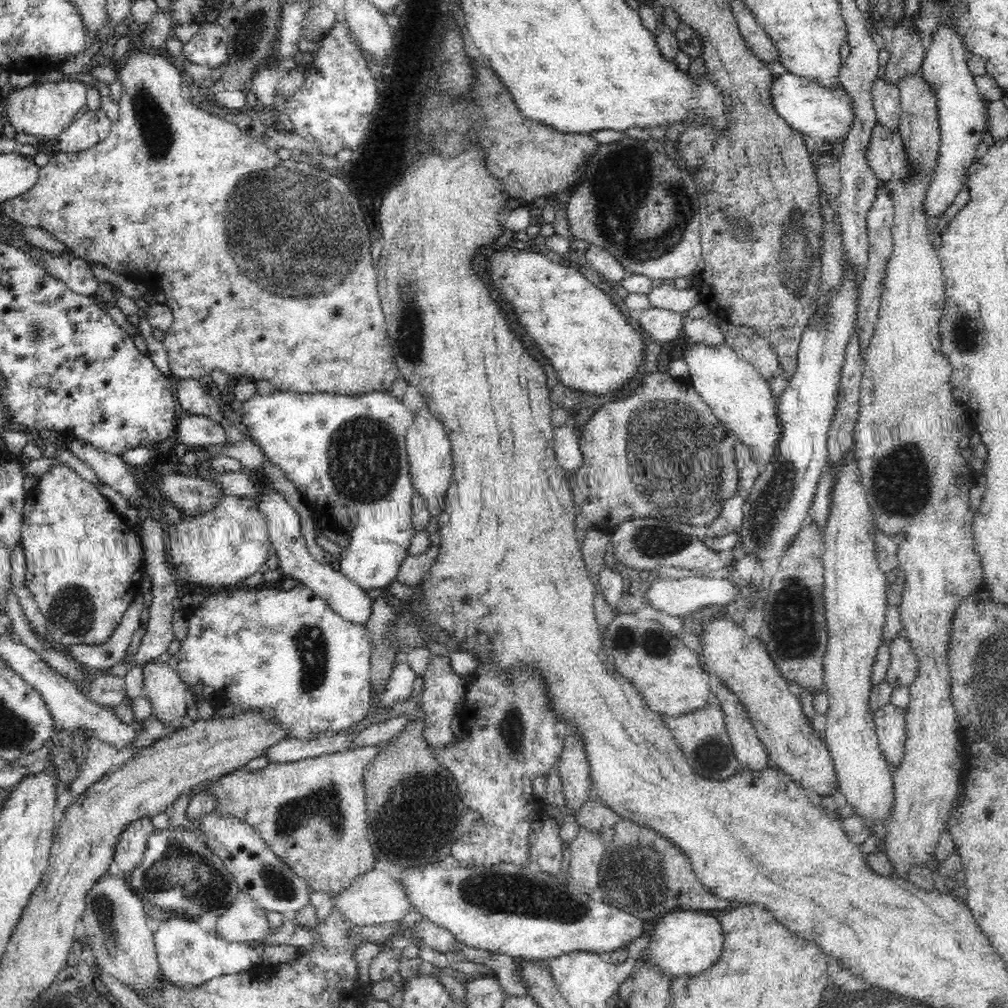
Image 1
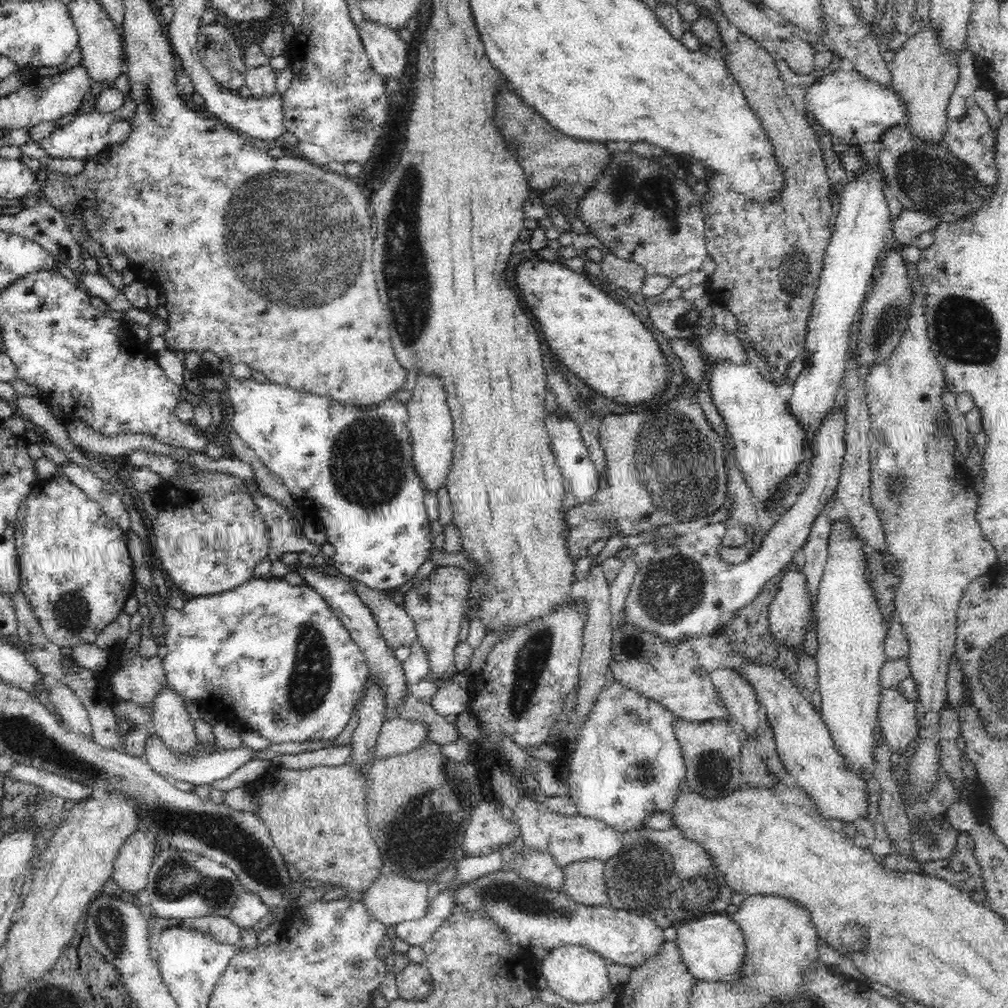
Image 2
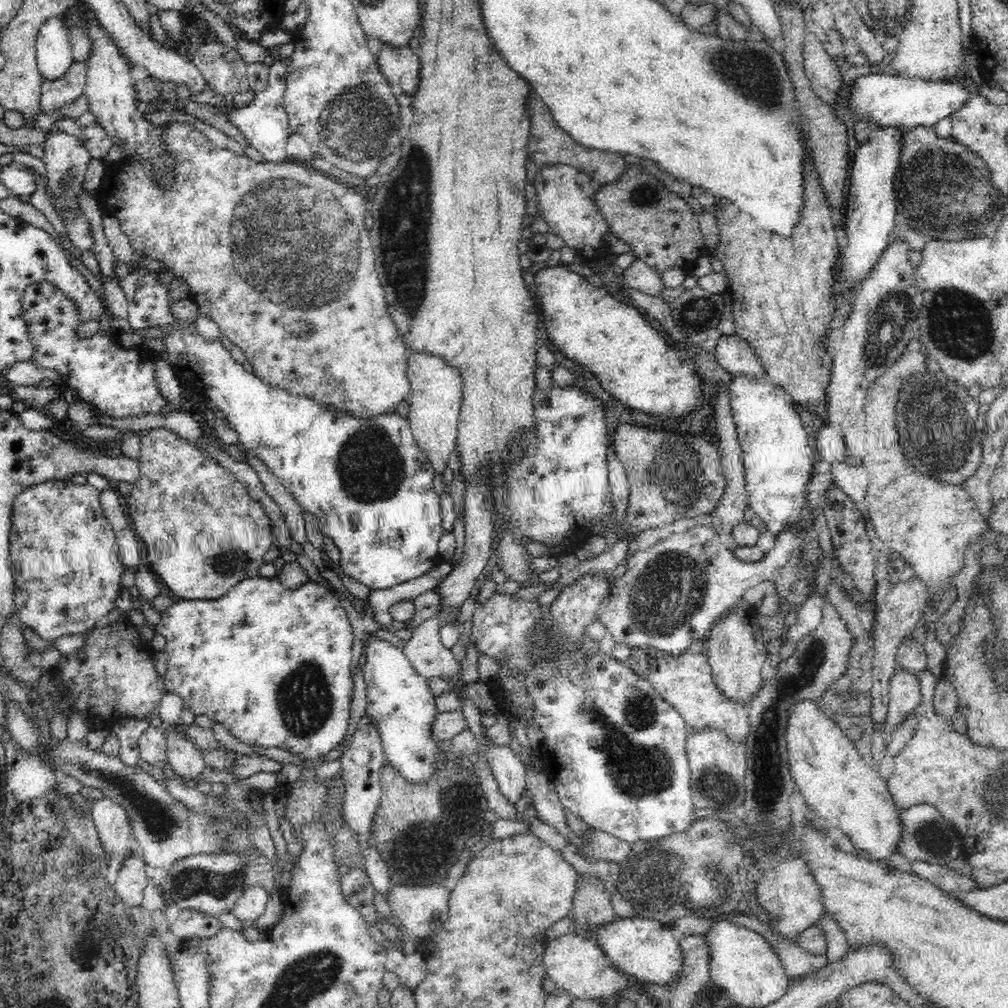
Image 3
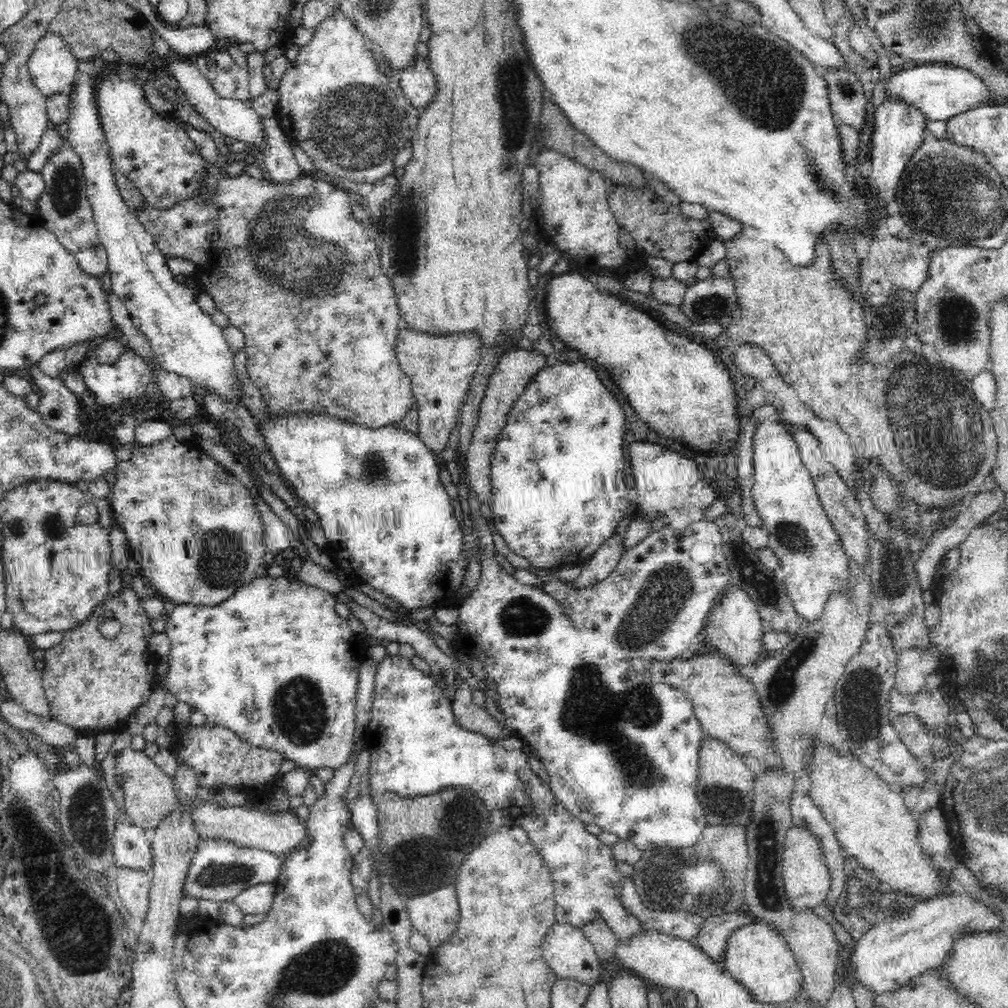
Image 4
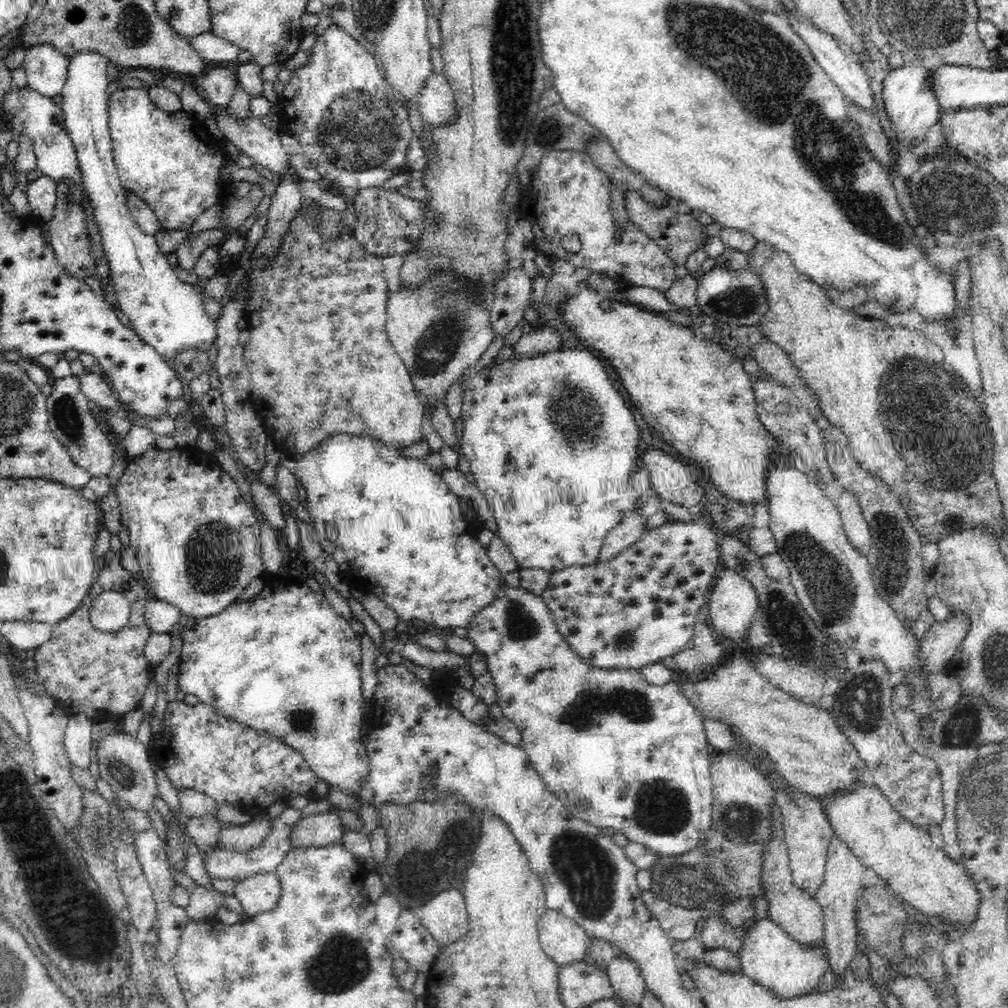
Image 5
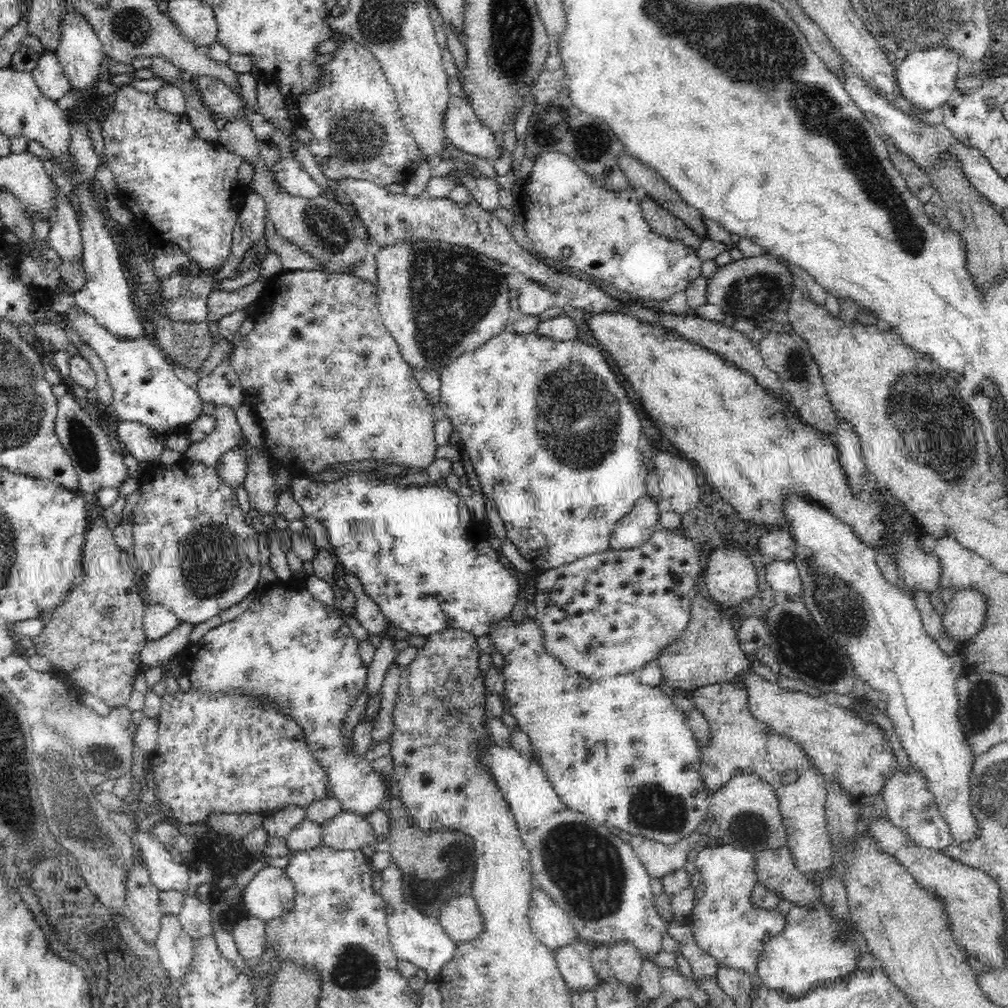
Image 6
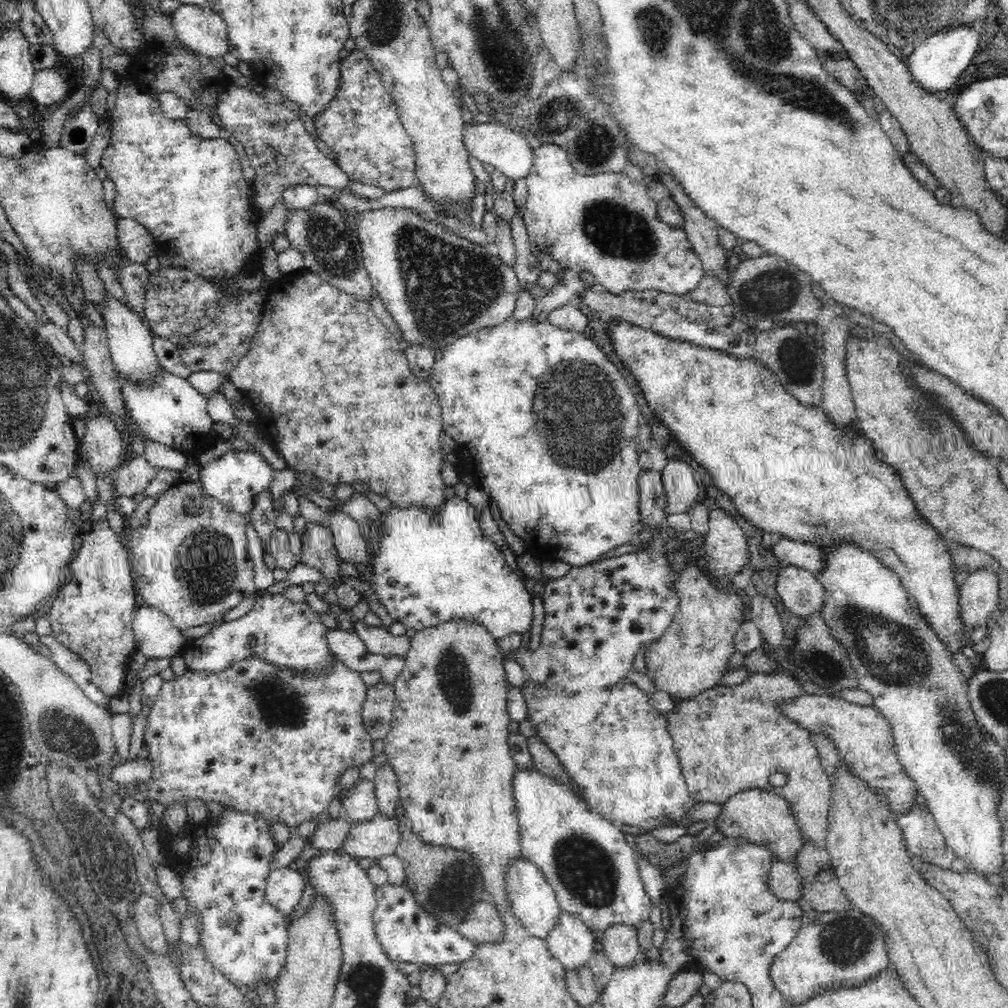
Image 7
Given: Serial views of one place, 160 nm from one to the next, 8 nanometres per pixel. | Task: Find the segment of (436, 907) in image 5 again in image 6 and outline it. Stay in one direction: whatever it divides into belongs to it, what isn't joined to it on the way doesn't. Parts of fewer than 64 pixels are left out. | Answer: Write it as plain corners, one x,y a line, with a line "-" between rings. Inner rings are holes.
471,894
452,898
436,920
458,944
477,939
485,931
484,915

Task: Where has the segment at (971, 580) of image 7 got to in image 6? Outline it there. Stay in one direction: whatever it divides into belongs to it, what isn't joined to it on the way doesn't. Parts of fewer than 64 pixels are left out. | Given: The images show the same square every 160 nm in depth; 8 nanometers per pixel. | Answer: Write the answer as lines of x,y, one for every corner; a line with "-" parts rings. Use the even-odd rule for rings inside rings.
980,587
955,591
941,616
948,638
967,642
978,634
986,618
988,599

